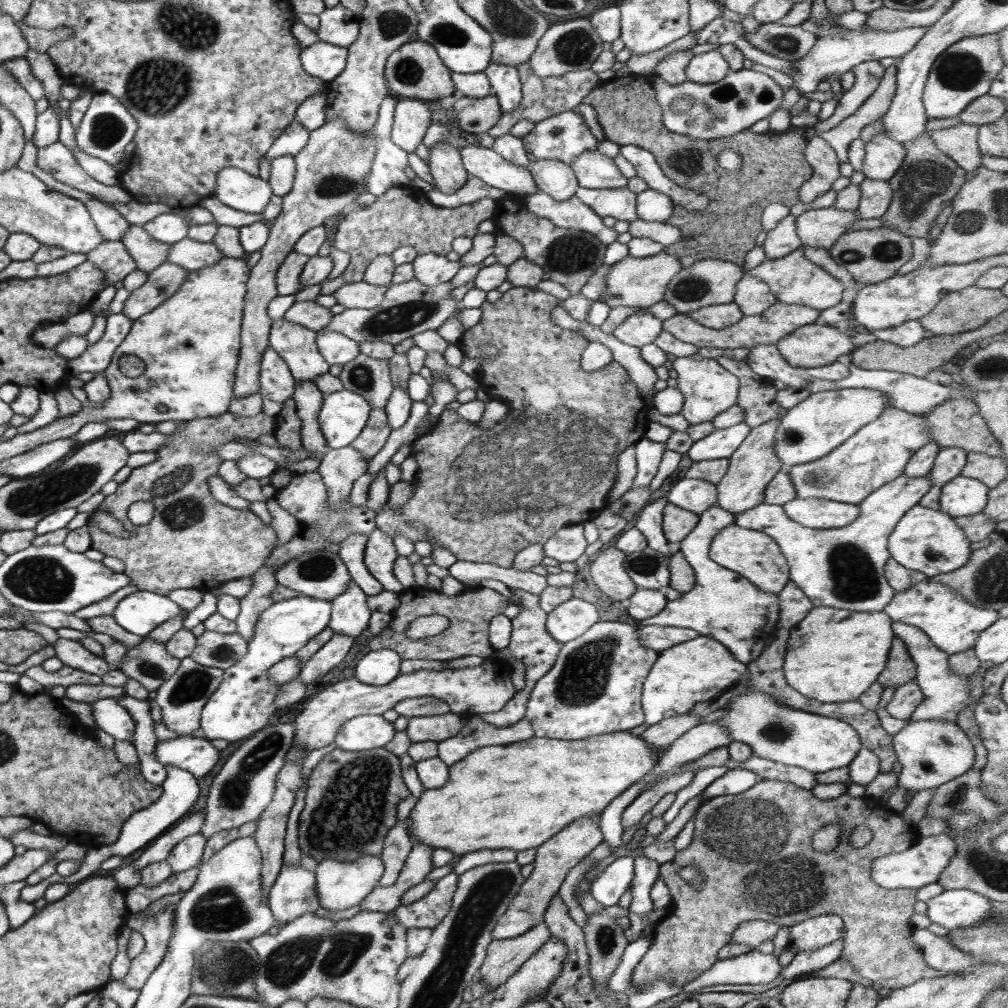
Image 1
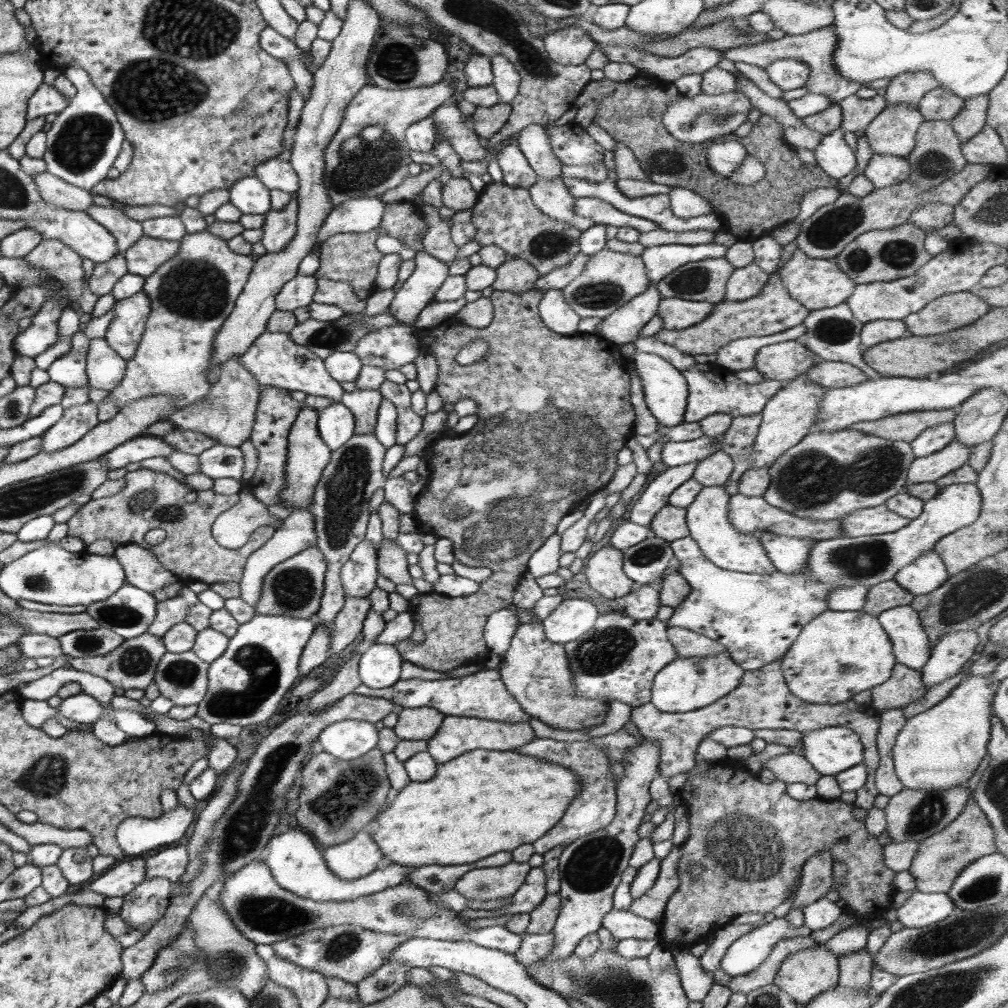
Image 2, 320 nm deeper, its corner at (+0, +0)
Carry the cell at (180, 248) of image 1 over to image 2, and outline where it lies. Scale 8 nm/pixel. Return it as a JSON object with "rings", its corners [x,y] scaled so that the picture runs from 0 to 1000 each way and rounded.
{"rings":[[[141,233],[123,250],[127,271],[143,276],[151,274],[161,262],[179,252],[179,243],[179,239]]]}

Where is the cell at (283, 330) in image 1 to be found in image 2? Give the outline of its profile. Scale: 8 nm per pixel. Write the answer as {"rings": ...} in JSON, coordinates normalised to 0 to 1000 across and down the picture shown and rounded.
{"rings":[[[262,328],[237,356],[239,362],[252,372],[258,382],[275,383],[285,388],[294,387],[325,394],[331,400],[337,400],[342,388],[338,381],[325,371],[318,355],[306,344],[294,341],[283,329]]]}

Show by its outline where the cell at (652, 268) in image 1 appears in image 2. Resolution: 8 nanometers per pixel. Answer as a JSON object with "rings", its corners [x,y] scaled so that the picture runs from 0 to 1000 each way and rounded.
{"rings":[[[601,245],[585,253],[585,258],[579,264],[579,270],[571,273],[571,276],[557,289],[560,298],[573,311],[573,313],[598,316],[645,284],[648,283],[642,275],[637,256],[610,250]]]}

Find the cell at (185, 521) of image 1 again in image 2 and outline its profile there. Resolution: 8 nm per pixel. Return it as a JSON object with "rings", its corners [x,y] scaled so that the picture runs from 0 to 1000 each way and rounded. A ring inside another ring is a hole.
{"rings":[[[140,462],[133,467],[126,468],[123,476],[124,483],[117,490],[95,496],[89,495],[84,501],[79,501],[77,507],[65,518],[67,520],[66,531],[79,534],[84,541],[97,535],[107,535],[114,538],[116,542],[135,539],[141,544],[149,546],[165,565],[172,567],[184,579],[194,575],[209,580],[217,577],[237,578],[245,554],[272,530],[272,523],[259,522],[248,531],[246,538],[242,542],[234,546],[222,544],[209,531],[209,522],[219,508],[230,504],[236,498],[237,491],[232,489],[228,491],[215,490],[211,485],[197,486],[193,498],[186,499],[183,492],[190,487],[189,484],[163,468]],[[151,524],[161,524],[161,526],[165,527],[165,534],[159,540],[151,541],[143,535],[145,528],[151,526]]]}

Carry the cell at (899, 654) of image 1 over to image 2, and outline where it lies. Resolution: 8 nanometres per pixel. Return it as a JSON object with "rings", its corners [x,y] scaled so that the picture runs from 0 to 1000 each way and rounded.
{"rings":[[[890,658],[883,673],[876,679],[864,684],[863,699],[874,708],[886,702],[898,701],[900,698],[913,694],[920,686],[915,678],[915,669]]]}

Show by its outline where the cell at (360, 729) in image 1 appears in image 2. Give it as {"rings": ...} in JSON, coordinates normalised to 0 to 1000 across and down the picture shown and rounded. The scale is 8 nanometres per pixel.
{"rings":[[[336,714],[322,720],[315,730],[315,743],[337,754],[351,754],[374,742],[376,725],[371,717]]]}

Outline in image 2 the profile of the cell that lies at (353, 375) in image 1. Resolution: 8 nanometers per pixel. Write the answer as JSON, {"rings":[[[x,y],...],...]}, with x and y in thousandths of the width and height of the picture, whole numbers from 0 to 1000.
{"rings":[[[353,383],[351,387],[341,388],[337,399],[351,412],[352,432],[370,431],[379,395],[376,387],[359,387]]]}

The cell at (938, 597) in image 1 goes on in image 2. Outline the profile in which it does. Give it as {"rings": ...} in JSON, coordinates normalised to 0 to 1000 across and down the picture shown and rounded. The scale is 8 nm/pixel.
{"rings":[[[968,625],[949,626],[933,632],[925,643],[921,659],[913,666],[920,683],[935,678],[956,665],[956,659],[972,644]]]}

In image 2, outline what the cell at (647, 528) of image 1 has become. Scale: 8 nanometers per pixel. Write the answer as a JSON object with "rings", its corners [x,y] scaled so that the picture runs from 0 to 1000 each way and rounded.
{"rings":[[[691,458],[664,463],[655,469],[645,480],[633,497],[627,502],[623,516],[635,522],[646,521],[649,511],[664,499],[664,492],[672,482],[688,474]]]}

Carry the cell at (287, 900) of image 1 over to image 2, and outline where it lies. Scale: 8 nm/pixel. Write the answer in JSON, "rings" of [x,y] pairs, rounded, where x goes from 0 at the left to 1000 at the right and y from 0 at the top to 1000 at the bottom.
{"rings":[[[289,821],[280,827],[269,830],[261,852],[269,863],[272,874],[279,881],[294,887],[294,889],[317,895],[351,894],[355,890],[379,885],[389,879],[396,879],[399,875],[403,876],[404,867],[412,862],[412,860],[381,855],[377,861],[371,862],[367,867],[343,875],[343,873],[337,873],[335,868],[325,861],[320,847],[315,844],[306,825]]]}

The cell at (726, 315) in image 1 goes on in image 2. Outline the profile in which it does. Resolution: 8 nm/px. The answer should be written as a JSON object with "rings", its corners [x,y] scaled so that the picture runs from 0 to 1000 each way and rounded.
{"rings":[[[656,296],[652,313],[657,316],[661,327],[677,327],[700,315],[706,310],[708,303],[700,299]]]}

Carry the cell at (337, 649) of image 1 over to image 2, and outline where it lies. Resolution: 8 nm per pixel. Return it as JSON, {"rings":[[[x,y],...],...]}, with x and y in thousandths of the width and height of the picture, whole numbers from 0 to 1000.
{"rings":[[[344,591],[342,595],[341,602],[335,607],[326,627],[328,649],[337,649],[356,633],[360,625],[361,614],[368,603],[364,593]]]}

